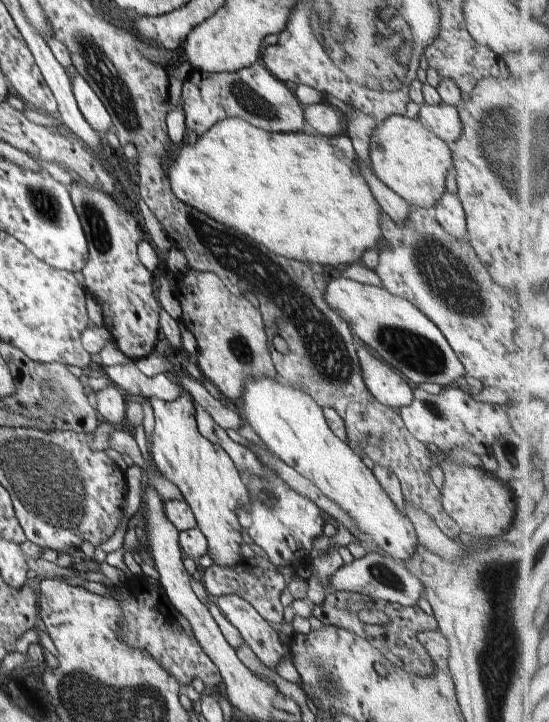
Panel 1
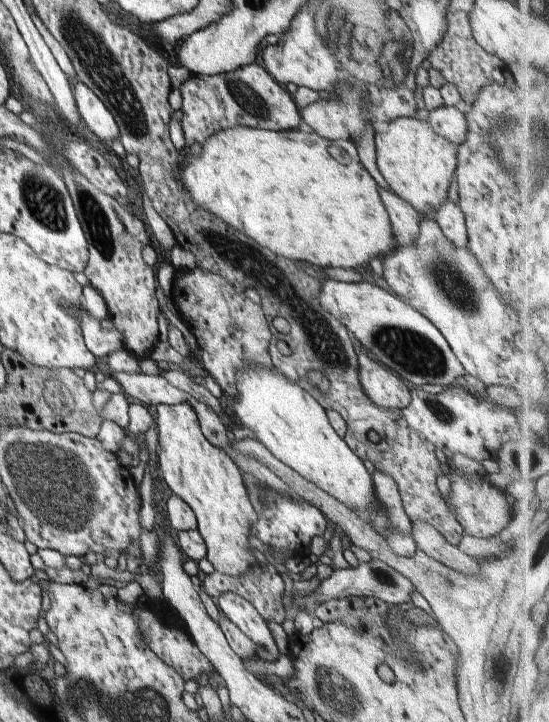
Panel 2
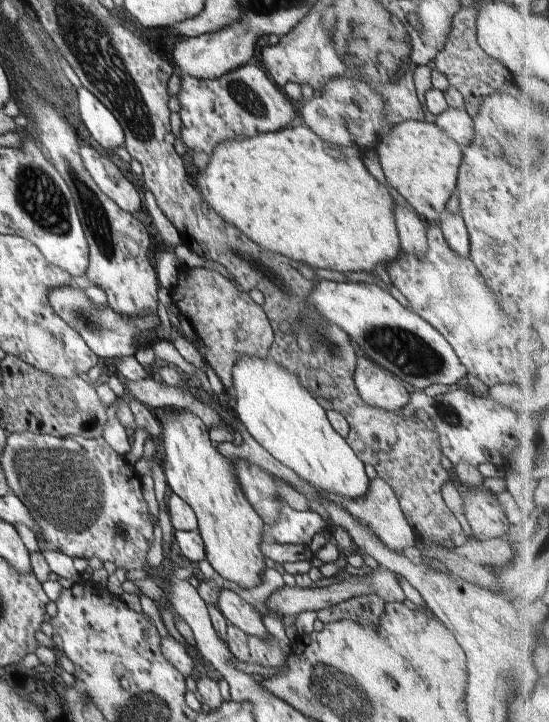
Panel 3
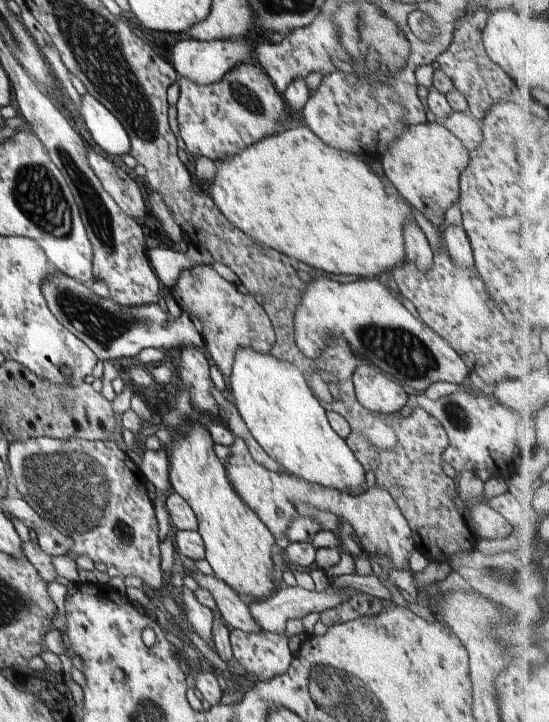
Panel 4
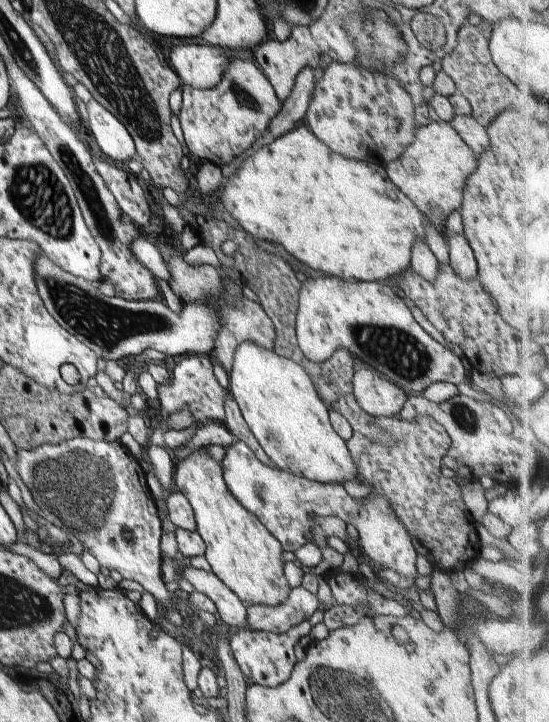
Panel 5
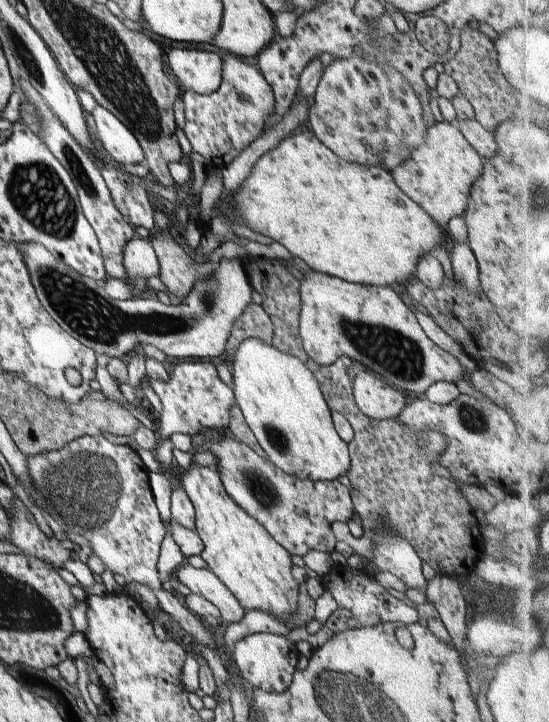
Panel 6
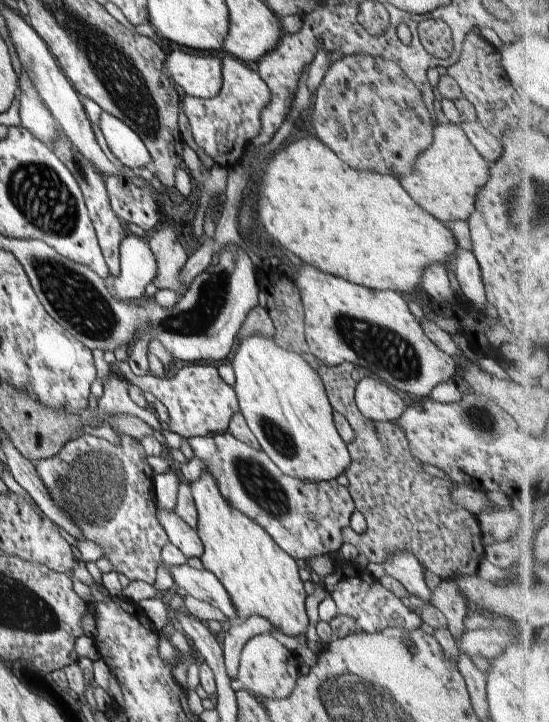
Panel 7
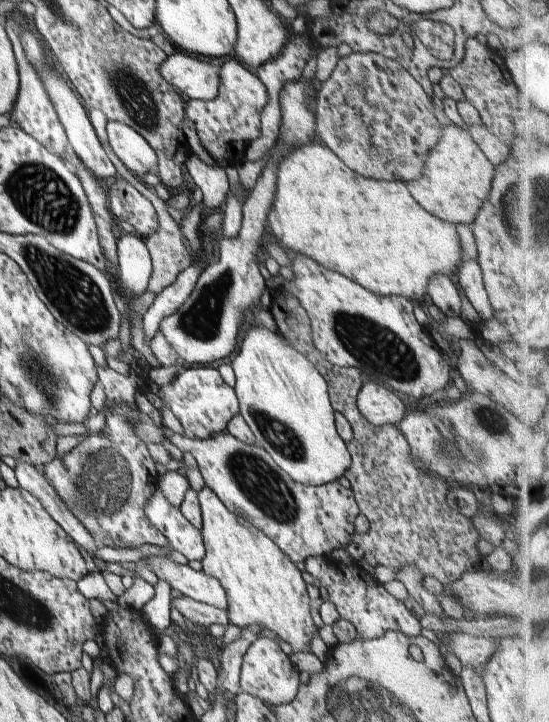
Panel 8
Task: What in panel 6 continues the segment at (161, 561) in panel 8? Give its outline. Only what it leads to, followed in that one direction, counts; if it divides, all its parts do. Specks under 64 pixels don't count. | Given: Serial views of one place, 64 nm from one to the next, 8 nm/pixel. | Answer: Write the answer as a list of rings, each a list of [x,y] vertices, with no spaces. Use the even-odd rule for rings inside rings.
[[[190,564],[179,566],[175,578],[178,583],[184,584],[190,592],[204,597],[220,611],[220,619],[226,622],[237,623],[244,615],[245,610],[237,598],[226,588],[226,585],[207,568],[197,569]]]

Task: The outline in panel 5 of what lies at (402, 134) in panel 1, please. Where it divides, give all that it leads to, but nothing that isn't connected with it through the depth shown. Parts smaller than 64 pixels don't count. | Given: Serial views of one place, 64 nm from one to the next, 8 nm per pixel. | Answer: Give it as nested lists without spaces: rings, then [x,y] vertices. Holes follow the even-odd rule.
[[[431,121],[417,128],[415,139],[400,158],[384,166],[389,179],[426,215],[429,222],[443,230],[451,212],[463,203],[466,179],[477,167],[475,152],[446,121]]]

